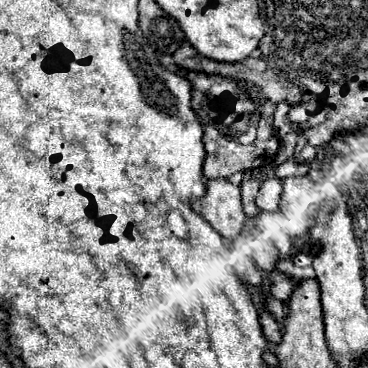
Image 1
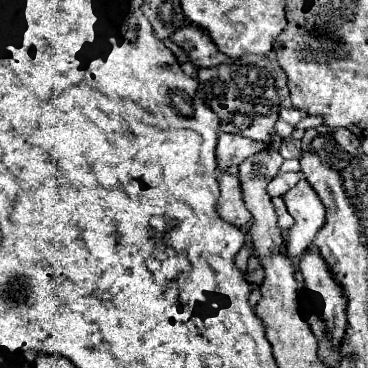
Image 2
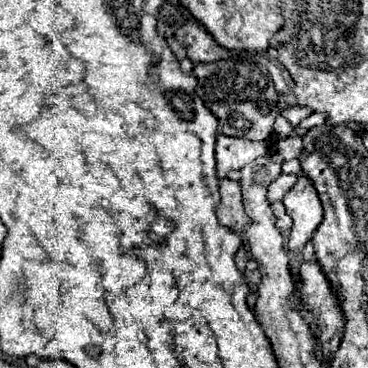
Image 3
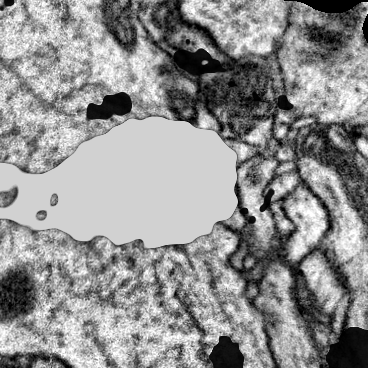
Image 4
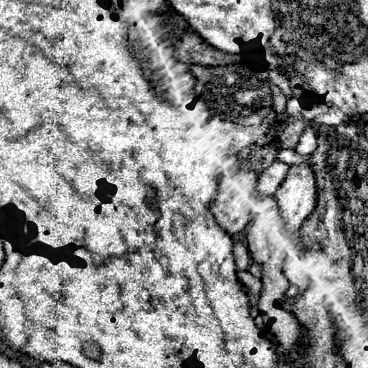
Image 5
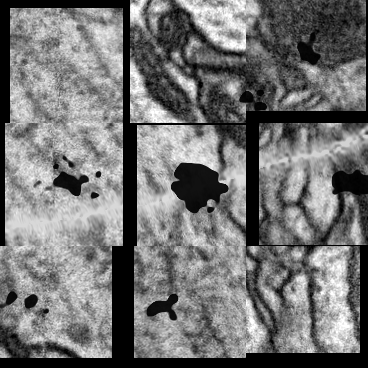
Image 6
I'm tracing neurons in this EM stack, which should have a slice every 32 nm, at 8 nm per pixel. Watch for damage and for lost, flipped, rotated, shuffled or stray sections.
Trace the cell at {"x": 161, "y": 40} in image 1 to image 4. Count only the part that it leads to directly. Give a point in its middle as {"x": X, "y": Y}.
{"x": 158, "y": 11}

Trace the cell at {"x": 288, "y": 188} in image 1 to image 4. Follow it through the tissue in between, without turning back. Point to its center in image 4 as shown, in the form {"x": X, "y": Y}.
{"x": 309, "y": 216}

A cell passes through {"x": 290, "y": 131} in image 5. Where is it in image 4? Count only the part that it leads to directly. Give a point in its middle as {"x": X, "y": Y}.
{"x": 287, "y": 151}

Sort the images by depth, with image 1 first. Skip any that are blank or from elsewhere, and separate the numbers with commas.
1, 6, 5, 3, 2, 4

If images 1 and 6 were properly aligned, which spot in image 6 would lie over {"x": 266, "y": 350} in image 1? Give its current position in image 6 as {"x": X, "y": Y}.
{"x": 263, "y": 337}

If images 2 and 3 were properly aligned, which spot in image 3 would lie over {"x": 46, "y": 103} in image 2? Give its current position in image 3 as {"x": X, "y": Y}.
{"x": 44, "y": 101}

